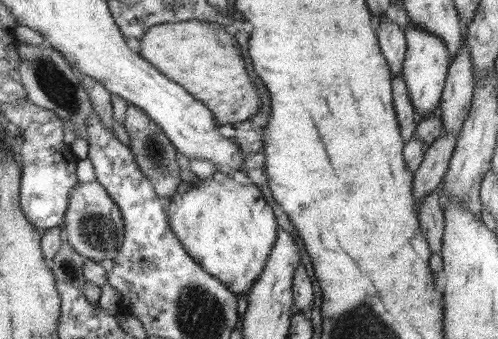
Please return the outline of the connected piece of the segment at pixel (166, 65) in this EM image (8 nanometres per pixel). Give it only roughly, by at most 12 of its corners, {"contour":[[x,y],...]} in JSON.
{"contour":[[151,26],[139,55],[219,126],[262,108],[228,28]]}

